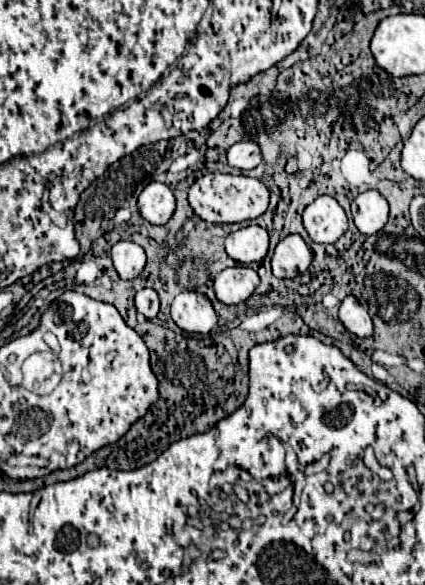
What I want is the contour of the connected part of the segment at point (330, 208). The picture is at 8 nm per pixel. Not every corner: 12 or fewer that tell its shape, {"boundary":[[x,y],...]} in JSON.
{"boundary":[[333,196],[305,208],[313,242],[333,244],[347,232],[347,214]]}

